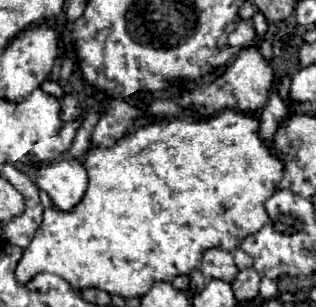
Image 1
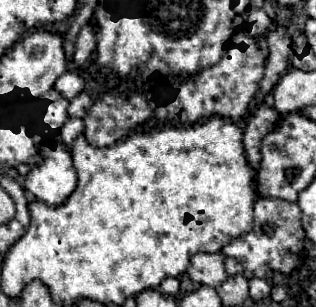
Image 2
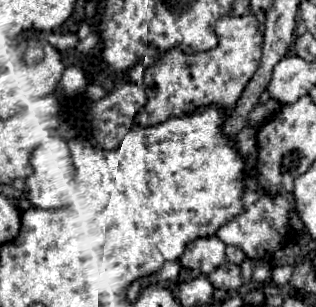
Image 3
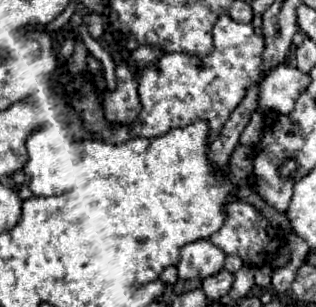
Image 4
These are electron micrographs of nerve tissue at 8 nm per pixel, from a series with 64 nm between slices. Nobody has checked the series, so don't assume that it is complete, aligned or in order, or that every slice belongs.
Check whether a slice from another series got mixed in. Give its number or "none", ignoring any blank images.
none

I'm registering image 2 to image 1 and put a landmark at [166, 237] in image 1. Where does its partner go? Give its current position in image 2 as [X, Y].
[155, 241]

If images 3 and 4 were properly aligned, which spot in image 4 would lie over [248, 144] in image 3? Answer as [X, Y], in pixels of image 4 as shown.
[246, 152]

